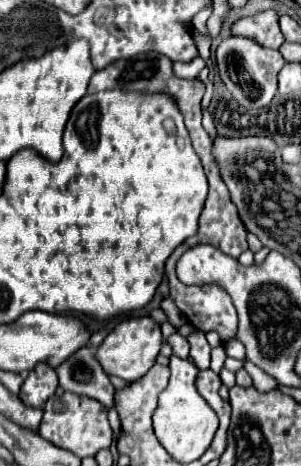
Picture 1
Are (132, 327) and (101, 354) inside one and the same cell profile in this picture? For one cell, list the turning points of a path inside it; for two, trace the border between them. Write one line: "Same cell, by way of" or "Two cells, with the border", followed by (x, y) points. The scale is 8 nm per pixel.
Same cell, by way of (120, 352)

